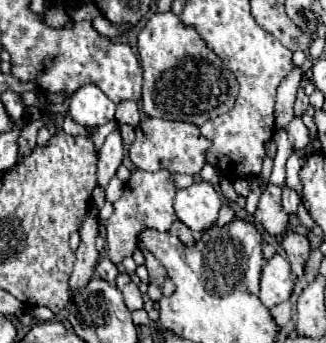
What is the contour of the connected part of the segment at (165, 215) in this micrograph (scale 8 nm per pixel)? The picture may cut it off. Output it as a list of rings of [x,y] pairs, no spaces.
[[[133,169],[129,181],[125,183],[125,191],[119,201],[113,203],[115,211],[113,215],[105,221],[107,229],[107,245],[109,245],[109,259],[119,265],[125,257],[131,257],[133,251],[137,249],[137,233],[141,229],[169,229],[173,221],[177,219],[173,211],[173,197],[175,197],[175,185],[171,171],[159,169],[157,173],[149,173],[143,169]]]

